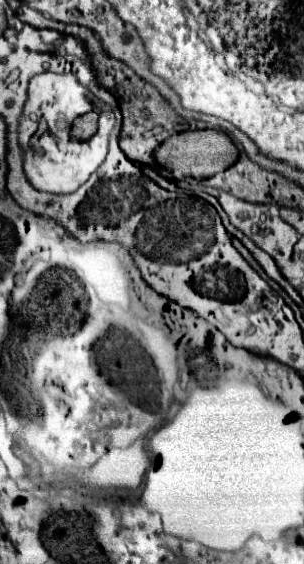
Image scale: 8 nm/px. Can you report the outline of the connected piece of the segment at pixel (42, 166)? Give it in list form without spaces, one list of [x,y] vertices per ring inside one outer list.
[[[41,73],[29,81],[29,95],[19,119],[19,145],[23,151],[23,171],[37,191],[73,193],[105,161],[109,133],[115,125],[111,111],[101,111],[97,133],[87,141],[69,139],[69,125],[85,111],[95,109],[95,97],[77,83],[75,75]]]

